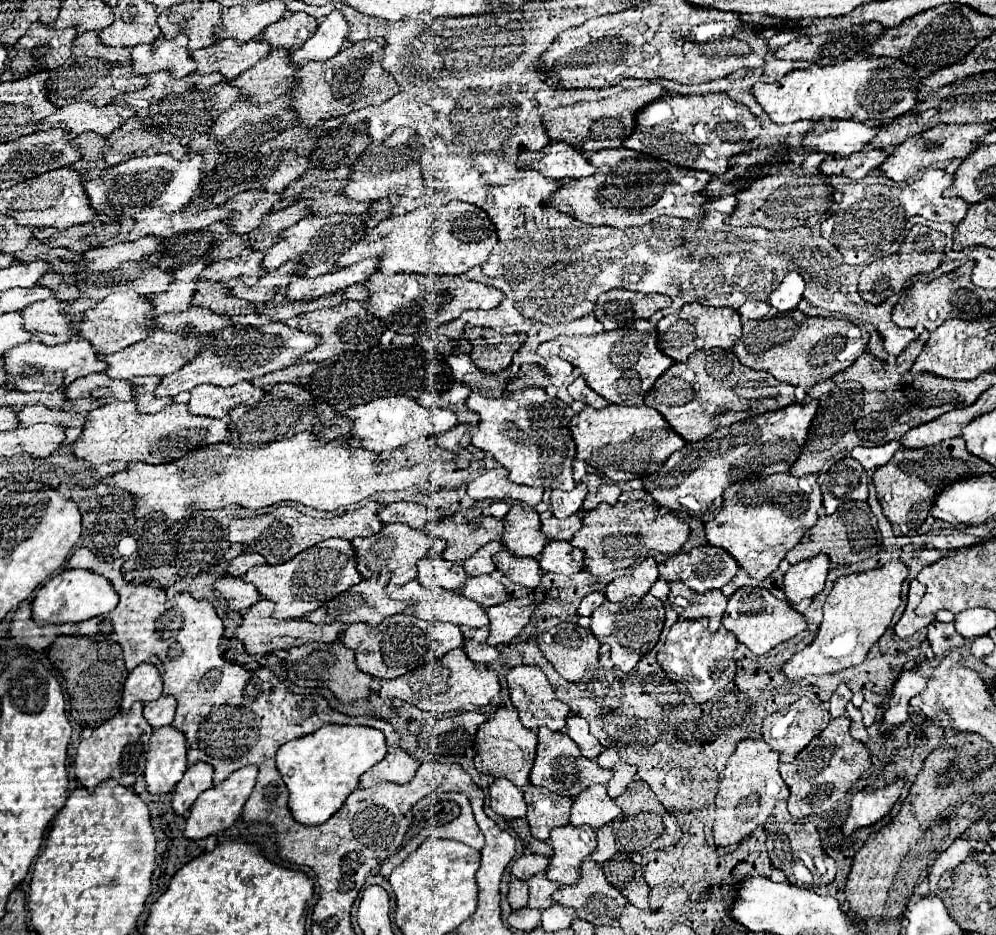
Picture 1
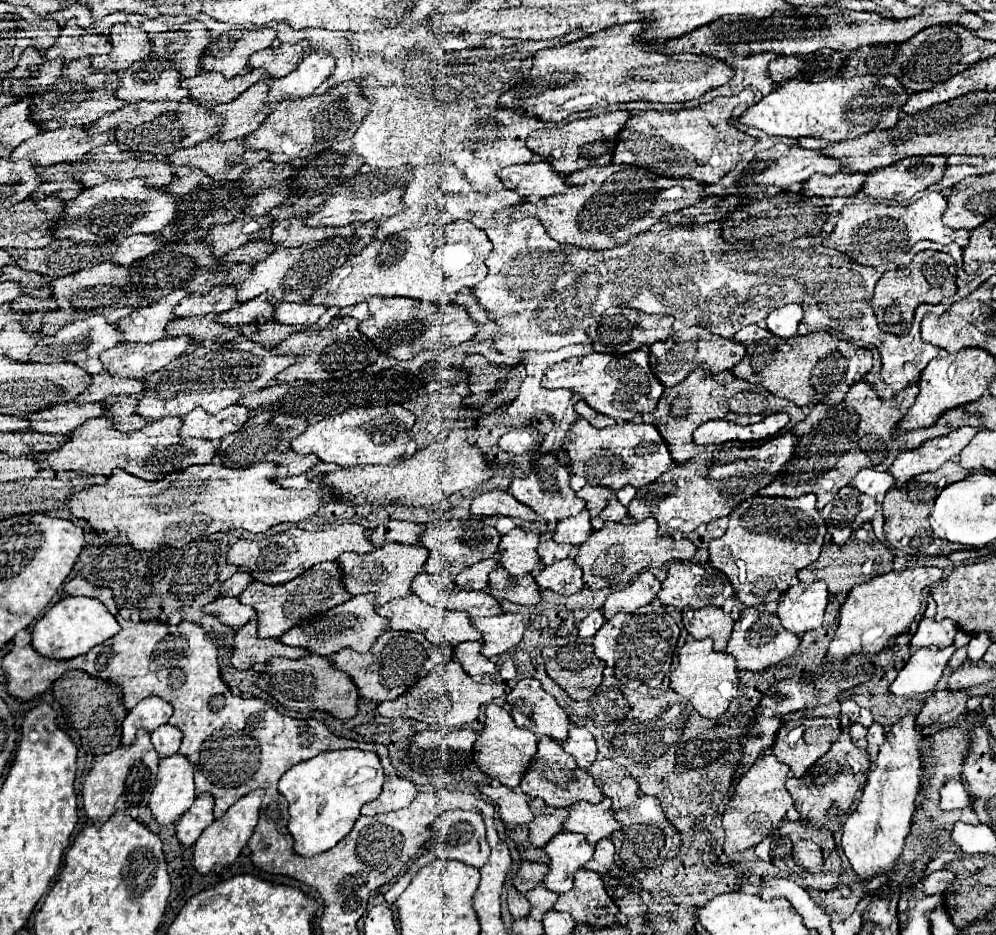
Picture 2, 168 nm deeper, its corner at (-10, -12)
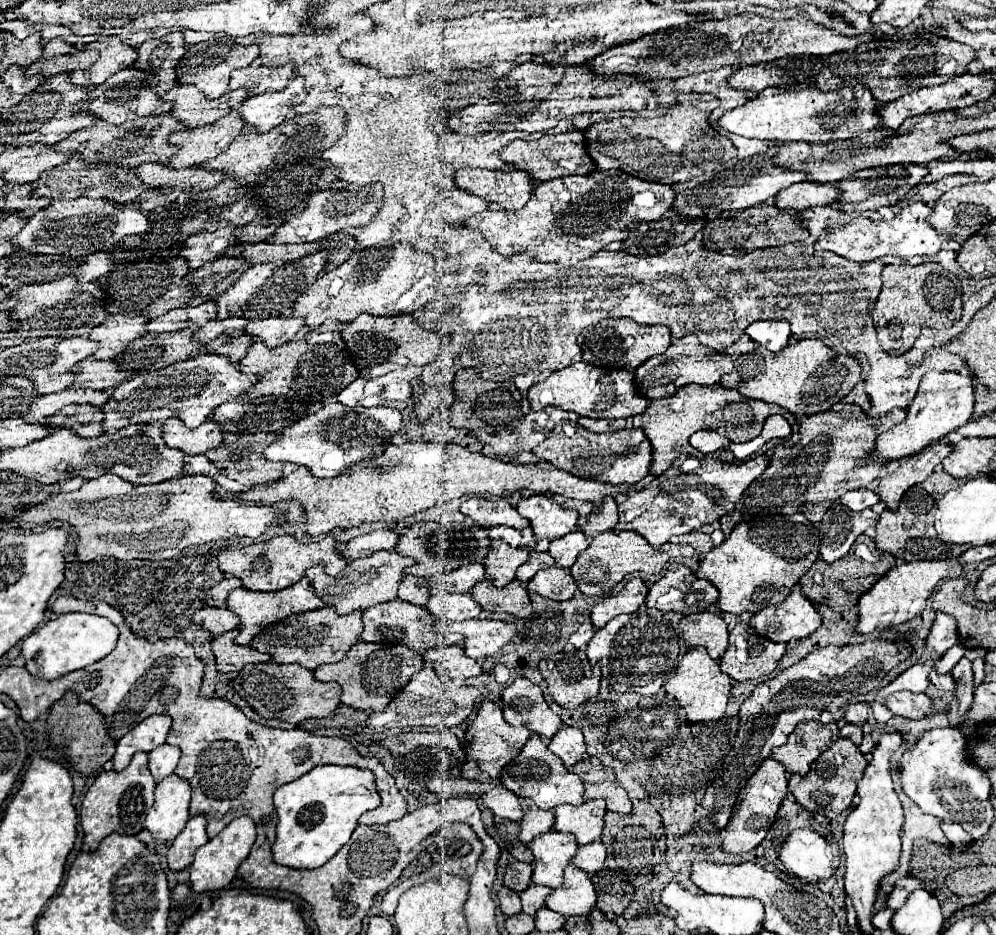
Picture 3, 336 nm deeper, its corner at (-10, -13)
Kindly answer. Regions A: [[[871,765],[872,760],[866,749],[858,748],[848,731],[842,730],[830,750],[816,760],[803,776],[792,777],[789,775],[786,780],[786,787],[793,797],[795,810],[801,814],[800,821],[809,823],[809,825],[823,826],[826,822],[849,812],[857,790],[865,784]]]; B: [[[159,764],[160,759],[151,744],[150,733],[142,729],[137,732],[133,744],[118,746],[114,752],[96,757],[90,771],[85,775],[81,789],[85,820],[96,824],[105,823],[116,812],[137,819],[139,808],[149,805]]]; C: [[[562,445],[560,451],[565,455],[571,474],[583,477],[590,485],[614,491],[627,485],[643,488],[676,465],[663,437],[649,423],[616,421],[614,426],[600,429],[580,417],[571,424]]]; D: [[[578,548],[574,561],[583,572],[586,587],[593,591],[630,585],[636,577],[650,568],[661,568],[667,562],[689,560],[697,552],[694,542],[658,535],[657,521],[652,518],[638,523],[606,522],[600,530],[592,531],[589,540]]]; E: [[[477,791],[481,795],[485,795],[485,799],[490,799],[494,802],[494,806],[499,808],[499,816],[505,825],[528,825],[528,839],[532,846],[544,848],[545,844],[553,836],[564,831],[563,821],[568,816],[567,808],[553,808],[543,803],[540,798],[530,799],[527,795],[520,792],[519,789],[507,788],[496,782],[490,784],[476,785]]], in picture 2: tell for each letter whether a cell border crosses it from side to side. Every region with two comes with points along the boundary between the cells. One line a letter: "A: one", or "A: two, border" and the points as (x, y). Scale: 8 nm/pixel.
A: one
B: one
C: one
D: one
E: two, border (529, 798), (527, 803), (533, 816), (528, 825)

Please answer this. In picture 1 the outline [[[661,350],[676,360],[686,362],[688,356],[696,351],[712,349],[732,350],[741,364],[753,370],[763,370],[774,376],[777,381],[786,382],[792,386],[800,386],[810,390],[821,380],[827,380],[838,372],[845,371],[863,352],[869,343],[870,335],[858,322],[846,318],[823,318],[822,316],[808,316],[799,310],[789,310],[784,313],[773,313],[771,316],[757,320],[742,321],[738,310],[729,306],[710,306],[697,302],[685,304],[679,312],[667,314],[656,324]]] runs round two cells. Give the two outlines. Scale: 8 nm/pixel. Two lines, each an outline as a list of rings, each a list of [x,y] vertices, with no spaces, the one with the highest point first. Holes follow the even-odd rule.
[[[690,302],[679,309],[679,312],[667,314],[657,322],[659,346],[664,354],[676,362],[686,362],[688,356],[696,351],[732,350],[741,338],[742,323],[739,311],[734,308]]]
[[[799,310],[773,313],[771,316],[742,323],[742,335],[732,351],[741,364],[763,370],[777,381],[810,390],[821,380],[845,371],[863,352],[870,339],[869,332],[858,322],[846,318],[808,316]]]

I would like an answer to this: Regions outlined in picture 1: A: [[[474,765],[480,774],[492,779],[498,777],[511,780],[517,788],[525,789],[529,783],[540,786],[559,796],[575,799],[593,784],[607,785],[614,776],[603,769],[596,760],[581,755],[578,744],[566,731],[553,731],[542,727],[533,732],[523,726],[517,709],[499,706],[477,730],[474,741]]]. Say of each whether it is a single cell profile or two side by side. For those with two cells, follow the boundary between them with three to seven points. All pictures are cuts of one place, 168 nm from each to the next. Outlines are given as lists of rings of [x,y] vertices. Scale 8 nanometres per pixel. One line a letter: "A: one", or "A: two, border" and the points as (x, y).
A: two, border (536, 733), (536, 750), (528, 776), (530, 782)

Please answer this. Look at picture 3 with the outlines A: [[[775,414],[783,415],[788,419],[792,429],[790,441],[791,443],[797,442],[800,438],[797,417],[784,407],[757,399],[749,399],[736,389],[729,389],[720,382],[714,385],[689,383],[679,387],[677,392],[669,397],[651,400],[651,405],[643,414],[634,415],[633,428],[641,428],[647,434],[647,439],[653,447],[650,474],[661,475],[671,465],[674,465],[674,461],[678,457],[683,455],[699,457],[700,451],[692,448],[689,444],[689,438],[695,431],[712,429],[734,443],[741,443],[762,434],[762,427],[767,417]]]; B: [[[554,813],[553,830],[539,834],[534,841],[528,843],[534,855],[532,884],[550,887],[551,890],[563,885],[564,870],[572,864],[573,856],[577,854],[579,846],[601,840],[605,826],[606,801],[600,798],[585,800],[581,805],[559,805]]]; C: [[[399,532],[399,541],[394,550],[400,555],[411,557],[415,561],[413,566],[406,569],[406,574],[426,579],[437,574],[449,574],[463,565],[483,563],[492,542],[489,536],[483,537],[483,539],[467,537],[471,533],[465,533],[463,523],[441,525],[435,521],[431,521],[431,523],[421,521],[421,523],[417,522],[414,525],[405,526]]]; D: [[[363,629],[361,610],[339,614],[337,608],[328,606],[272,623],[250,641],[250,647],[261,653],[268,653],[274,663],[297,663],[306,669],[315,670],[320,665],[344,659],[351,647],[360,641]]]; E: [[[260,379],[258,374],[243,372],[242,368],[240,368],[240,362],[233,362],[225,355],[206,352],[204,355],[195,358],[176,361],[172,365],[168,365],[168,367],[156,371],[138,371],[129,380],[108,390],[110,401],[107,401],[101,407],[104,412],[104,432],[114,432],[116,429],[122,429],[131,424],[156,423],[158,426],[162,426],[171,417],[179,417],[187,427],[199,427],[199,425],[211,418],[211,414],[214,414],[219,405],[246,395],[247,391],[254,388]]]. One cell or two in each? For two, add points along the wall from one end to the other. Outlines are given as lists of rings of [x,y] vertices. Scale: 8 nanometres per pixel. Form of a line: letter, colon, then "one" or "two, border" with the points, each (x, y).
A: one
B: two, border (553, 830), (571, 833), (579, 845)
C: one
D: one
E: one

